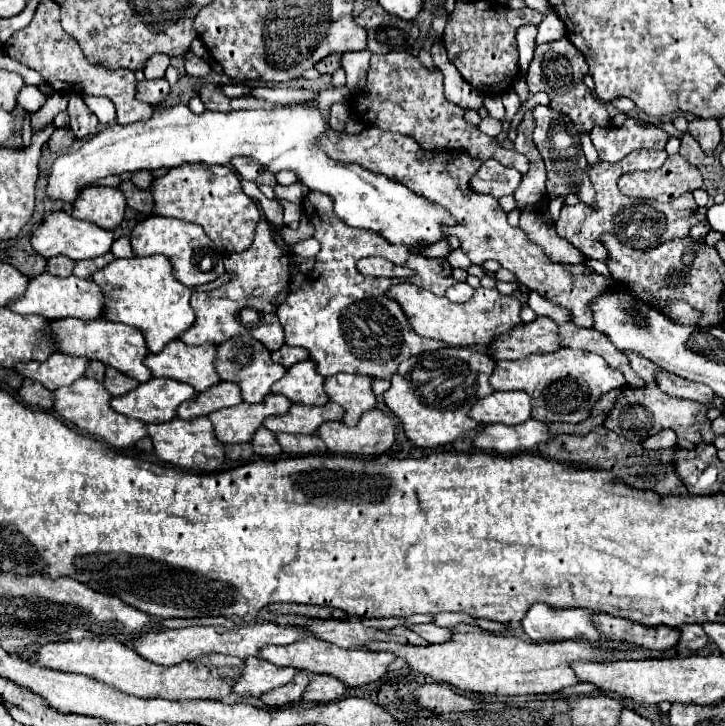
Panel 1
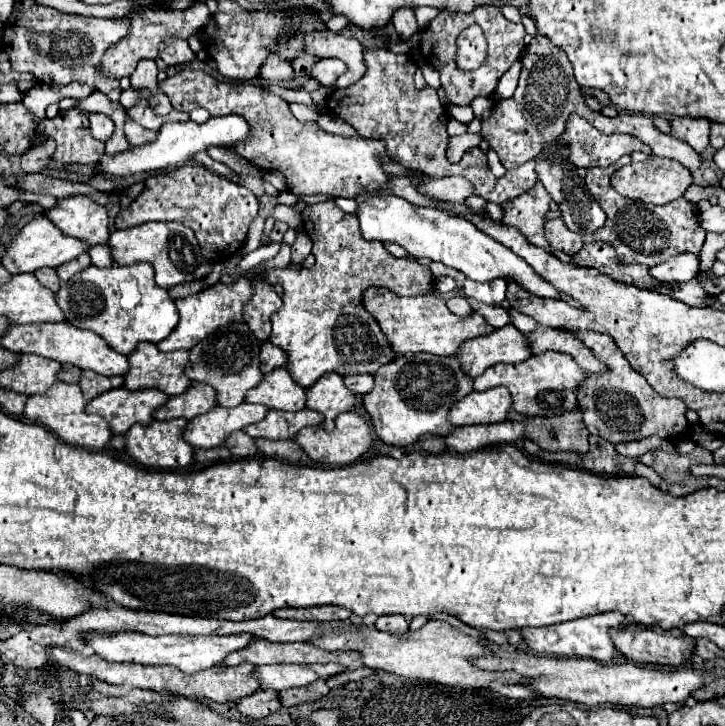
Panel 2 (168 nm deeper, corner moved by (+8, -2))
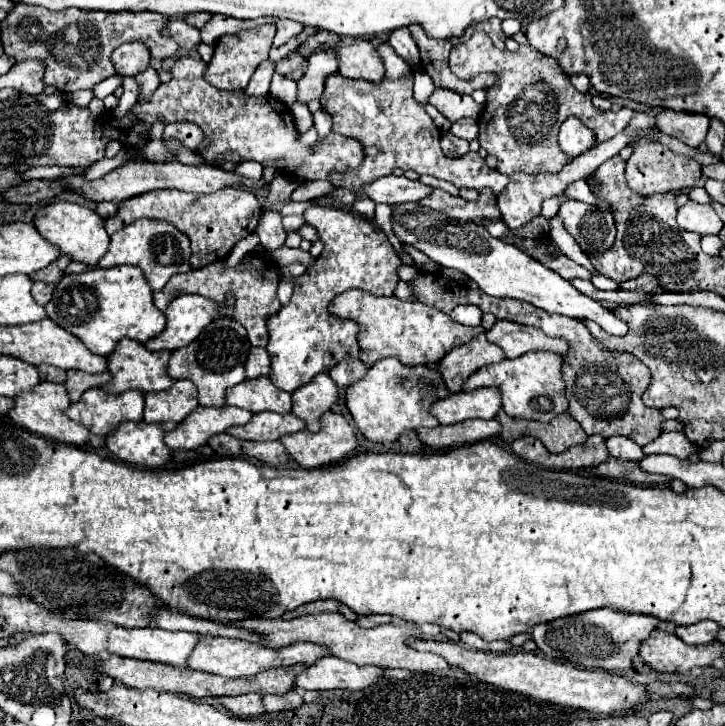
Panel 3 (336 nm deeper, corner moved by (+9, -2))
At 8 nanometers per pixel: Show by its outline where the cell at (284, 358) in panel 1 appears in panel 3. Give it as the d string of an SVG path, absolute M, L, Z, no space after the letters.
M252 348L248 362L246 362L246 376L268 376L270 374L270 356L266 348Z

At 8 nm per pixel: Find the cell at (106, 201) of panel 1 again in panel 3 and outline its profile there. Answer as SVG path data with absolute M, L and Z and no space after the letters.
M52 202L40 208L34 216L34 224L42 236L46 236L52 244L60 246L62 254L72 256L76 262L86 262L88 266L96 266L98 260L106 254L110 236L104 230L104 220L90 208L72 202Z

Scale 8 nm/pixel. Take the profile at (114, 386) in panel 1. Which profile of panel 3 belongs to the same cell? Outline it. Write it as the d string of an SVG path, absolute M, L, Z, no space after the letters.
M70 370L68 372L68 380L66 380L66 390L70 394L70 400L76 402L80 400L80 396L88 390L88 388L100 388L104 384L108 384L108 380L112 380L110 372L102 372L102 374L88 374L88 372L80 372L80 370Z

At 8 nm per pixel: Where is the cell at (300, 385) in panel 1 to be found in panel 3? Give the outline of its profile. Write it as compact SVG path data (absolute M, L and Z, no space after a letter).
M268 376L246 380L226 392L226 404L246 408L250 412L278 412L288 414L292 410L292 394L276 388Z

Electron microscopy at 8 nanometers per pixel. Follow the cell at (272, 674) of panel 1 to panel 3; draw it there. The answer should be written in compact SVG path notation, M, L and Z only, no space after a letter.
M326 656L316 664L304 668L296 680L296 690L362 690L380 680L382 668L376 666L356 666L352 662L344 662L336 656Z

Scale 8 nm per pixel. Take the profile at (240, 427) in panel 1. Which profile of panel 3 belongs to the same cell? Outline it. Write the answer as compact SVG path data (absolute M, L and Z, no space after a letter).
M198 406L184 422L180 422L172 432L164 436L164 442L172 450L196 450L210 440L214 434L226 432L236 424L246 424L252 418L250 410L236 406L204 408Z

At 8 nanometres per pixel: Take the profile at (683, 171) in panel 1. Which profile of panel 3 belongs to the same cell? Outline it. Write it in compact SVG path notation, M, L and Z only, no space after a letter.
M640 140L632 148L634 148L634 154L626 162L626 184L636 194L652 196L652 194L664 194L664 192L680 192L684 188L694 188L702 176L698 162L686 156L678 156L656 142Z

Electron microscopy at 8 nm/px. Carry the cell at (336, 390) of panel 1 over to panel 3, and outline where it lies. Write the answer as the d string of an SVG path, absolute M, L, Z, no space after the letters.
M328 374L316 376L304 388L292 394L292 414L306 420L310 432L320 430L320 416L332 410L338 402L338 386Z

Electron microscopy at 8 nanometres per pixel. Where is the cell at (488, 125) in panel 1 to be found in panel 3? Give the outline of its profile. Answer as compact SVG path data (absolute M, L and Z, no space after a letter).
M446 132L442 136L442 152L448 156L462 156L468 152L468 140L458 138L452 132Z

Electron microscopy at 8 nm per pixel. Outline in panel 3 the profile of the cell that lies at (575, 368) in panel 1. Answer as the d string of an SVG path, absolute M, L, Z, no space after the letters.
M528 352L514 360L502 360L498 364L476 370L462 386L462 390L478 390L486 386L498 386L502 392L502 408L512 418L550 422L558 414L568 410L566 384L562 378L562 356L554 352Z

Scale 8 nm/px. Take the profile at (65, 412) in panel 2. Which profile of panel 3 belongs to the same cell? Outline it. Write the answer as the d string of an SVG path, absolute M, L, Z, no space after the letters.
M40 382L40 384L36 384L34 388L24 390L24 392L22 392L20 396L16 396L14 400L16 400L16 404L14 404L14 408L10 410L8 416L10 416L18 426L22 426L22 428L26 428L26 430L30 430L30 432L34 432L34 434L38 434L38 436L54 438L54 440L64 442L64 444L74 444L74 446L84 446L84 444L88 444L88 428L84 428L84 424L78 424L78 422L70 420L70 418L64 414L66 408L72 404L72 402L68 402L68 390L64 388L64 384Z

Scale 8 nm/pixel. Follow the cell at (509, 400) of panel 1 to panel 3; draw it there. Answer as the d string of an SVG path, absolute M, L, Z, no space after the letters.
M482 388L474 392L456 392L432 406L432 414L440 424L456 424L470 418L490 420L502 408L502 396L498 388Z

